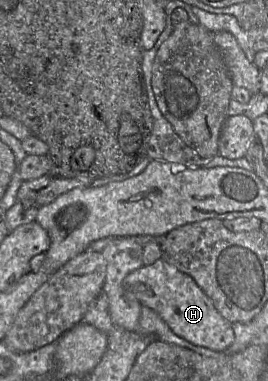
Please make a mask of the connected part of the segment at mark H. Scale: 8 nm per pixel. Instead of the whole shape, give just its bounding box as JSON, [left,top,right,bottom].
[123,258,234,352]

